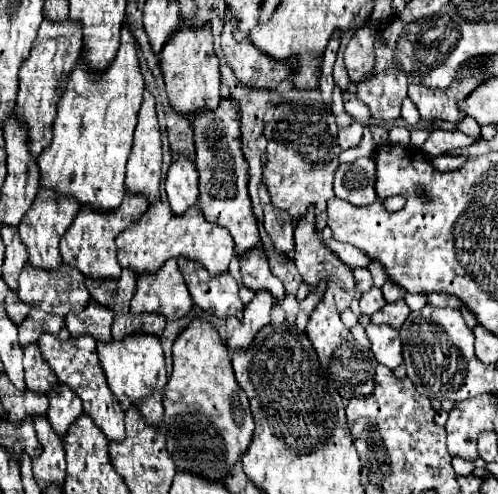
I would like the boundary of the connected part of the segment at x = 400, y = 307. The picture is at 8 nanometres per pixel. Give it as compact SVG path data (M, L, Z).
M396 301L396 303L386 303L380 311L376 311L370 321L376 323L376 325L390 325L394 329L400 329L404 325L404 321L408 319L410 315L410 309L404 301Z

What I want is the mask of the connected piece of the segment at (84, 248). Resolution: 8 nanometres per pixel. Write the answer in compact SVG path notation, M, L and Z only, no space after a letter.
M124 195L122 205L114 213L106 213L106 215L102 211L94 211L90 207L82 207L78 211L72 227L68 229L68 233L60 241L62 261L66 265L70 265L70 267L76 267L84 277L118 279L122 269L116 263L116 243L114 241L136 219L140 219L140 215L144 215L146 209L148 209L148 201L144 199L144 195Z

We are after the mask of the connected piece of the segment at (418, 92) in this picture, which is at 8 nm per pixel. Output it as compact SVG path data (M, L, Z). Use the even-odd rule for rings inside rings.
M460 79L454 81L448 89L428 89L424 85L410 85L408 95L414 101L420 117L428 123L432 121L450 121L460 123L464 113L458 109L458 101L462 101L470 91L474 91L482 81L480 79Z

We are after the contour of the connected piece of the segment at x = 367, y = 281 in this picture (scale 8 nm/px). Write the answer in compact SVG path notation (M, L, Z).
M354 269L354 279L356 279L356 287L360 293L366 293L372 287L372 275L368 269Z

